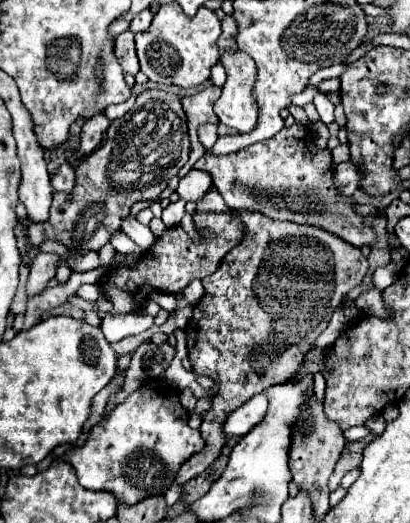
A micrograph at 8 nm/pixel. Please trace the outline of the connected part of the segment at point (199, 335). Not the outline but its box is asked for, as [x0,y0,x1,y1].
[176,213,368,485]

